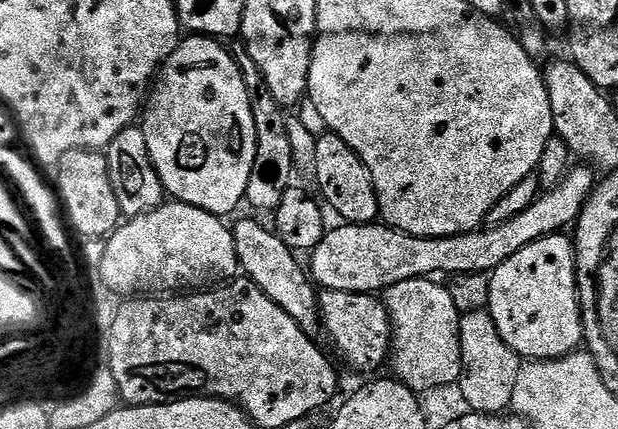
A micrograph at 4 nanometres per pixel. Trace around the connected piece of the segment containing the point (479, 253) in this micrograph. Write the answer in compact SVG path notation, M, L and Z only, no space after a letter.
M581 163L570 168L565 177L558 185L552 186L540 198L533 200L531 207L527 207L515 219L507 219L507 223L482 228L480 231L471 233L460 233L457 237L412 237L398 229L390 229L384 223L374 223L371 225L350 225L348 223L338 224L338 229L330 228L325 237L316 247L311 250L310 261L307 261L307 269L312 280L316 282L322 290L331 291L351 291L352 293L372 293L380 294L389 287L394 287L403 280L415 280L419 278L432 278L435 273L483 273L492 274L498 269L515 251L523 251L531 243L535 243L544 237L550 237L553 233L560 233L568 230L576 222L577 216L583 211L583 207L588 203L590 195L595 188L594 170L588 164Z

